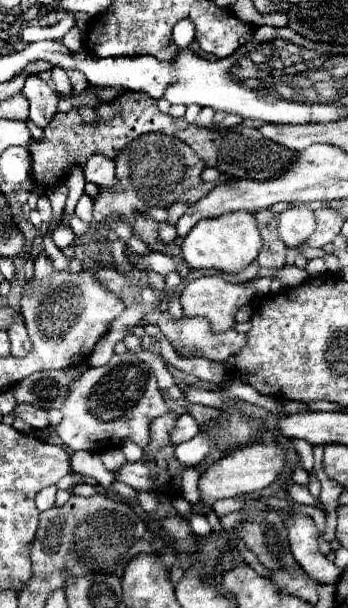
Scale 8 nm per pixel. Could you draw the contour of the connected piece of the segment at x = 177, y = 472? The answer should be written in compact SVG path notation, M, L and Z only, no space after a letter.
M166 413L166 415L150 421L150 443L144 449L142 459L136 463L124 463L118 471L114 471L116 481L130 485L134 491L154 491L154 493L166 493L166 495L178 495L180 493L182 471L184 469L200 469L200 465L182 465L176 459L176 455L174 455L176 445L170 441L170 431L174 429L176 419L178 419L178 415Z

